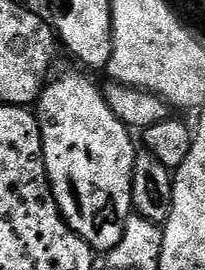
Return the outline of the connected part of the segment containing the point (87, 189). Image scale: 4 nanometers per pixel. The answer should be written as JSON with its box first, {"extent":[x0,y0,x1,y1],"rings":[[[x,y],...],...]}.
{"extent":[35,75,138,252],"rings":[[[61,75],[50,78],[35,104],[37,124],[43,141],[45,168],[57,208],[71,228],[94,252],[110,251],[119,243],[125,223],[133,211],[131,201],[131,173],[138,148],[133,147],[130,128],[126,127],[107,105],[102,88],[96,87],[85,75]]]}

